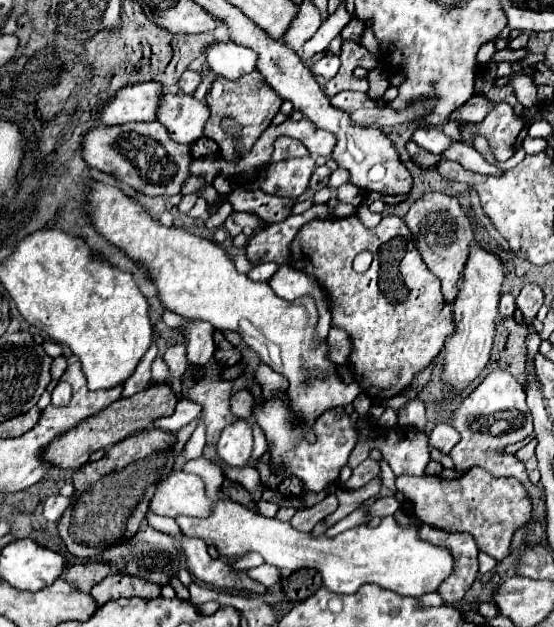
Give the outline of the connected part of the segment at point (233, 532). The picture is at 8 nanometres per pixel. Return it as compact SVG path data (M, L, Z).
M221 499L207 519L179 515L177 525L187 537L201 537L207 545L213 545L225 559L239 559L257 551L275 567L289 567L291 571L313 567L323 573L327 589L339 595L355 593L363 583L373 583L403 597L421 597L437 591L453 569L451 551L447 551L447 547L435 547L433 543L419 539L417 527L403 527L393 515L381 519L377 527L359 525L327 539L325 535L313 537L297 531L291 523L263 517L231 499Z

